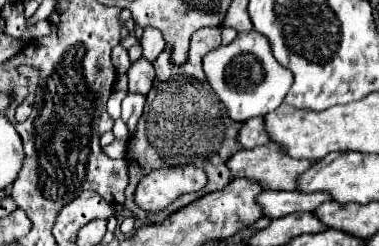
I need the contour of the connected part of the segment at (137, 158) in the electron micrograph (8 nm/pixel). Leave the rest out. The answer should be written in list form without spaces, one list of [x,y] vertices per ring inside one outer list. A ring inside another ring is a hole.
[[[205,27],[205,29],[199,29],[199,31],[193,33],[191,43],[189,43],[189,49],[191,49],[189,53],[191,55],[189,55],[187,63],[173,65],[173,61],[171,61],[173,47],[171,45],[167,45],[161,51],[161,55],[153,61],[153,67],[155,67],[153,89],[147,95],[145,111],[143,111],[143,117],[141,117],[141,121],[137,125],[137,135],[129,141],[129,153],[127,153],[129,187],[125,191],[125,195],[127,195],[125,207],[143,221],[161,223],[169,213],[189,205],[199,195],[207,195],[207,193],[223,189],[233,179],[233,175],[231,175],[231,171],[227,167],[227,159],[243,149],[241,143],[239,143],[239,131],[241,131],[243,123],[233,121],[227,115],[225,105],[221,103],[217,93],[213,93],[213,89],[207,83],[205,73],[203,73],[203,57],[209,51],[217,49],[219,45],[221,45],[221,27]],[[185,87],[187,87],[187,111],[185,111]],[[181,89],[183,89],[183,99],[181,99]],[[167,165],[195,165],[195,167],[203,169],[207,173],[207,179],[209,179],[207,187],[203,187],[201,193],[187,195],[185,199],[173,201],[167,207],[167,211],[147,213],[147,211],[139,209],[135,199],[133,199],[137,183],[147,173],[151,173],[153,169],[167,167]]]

